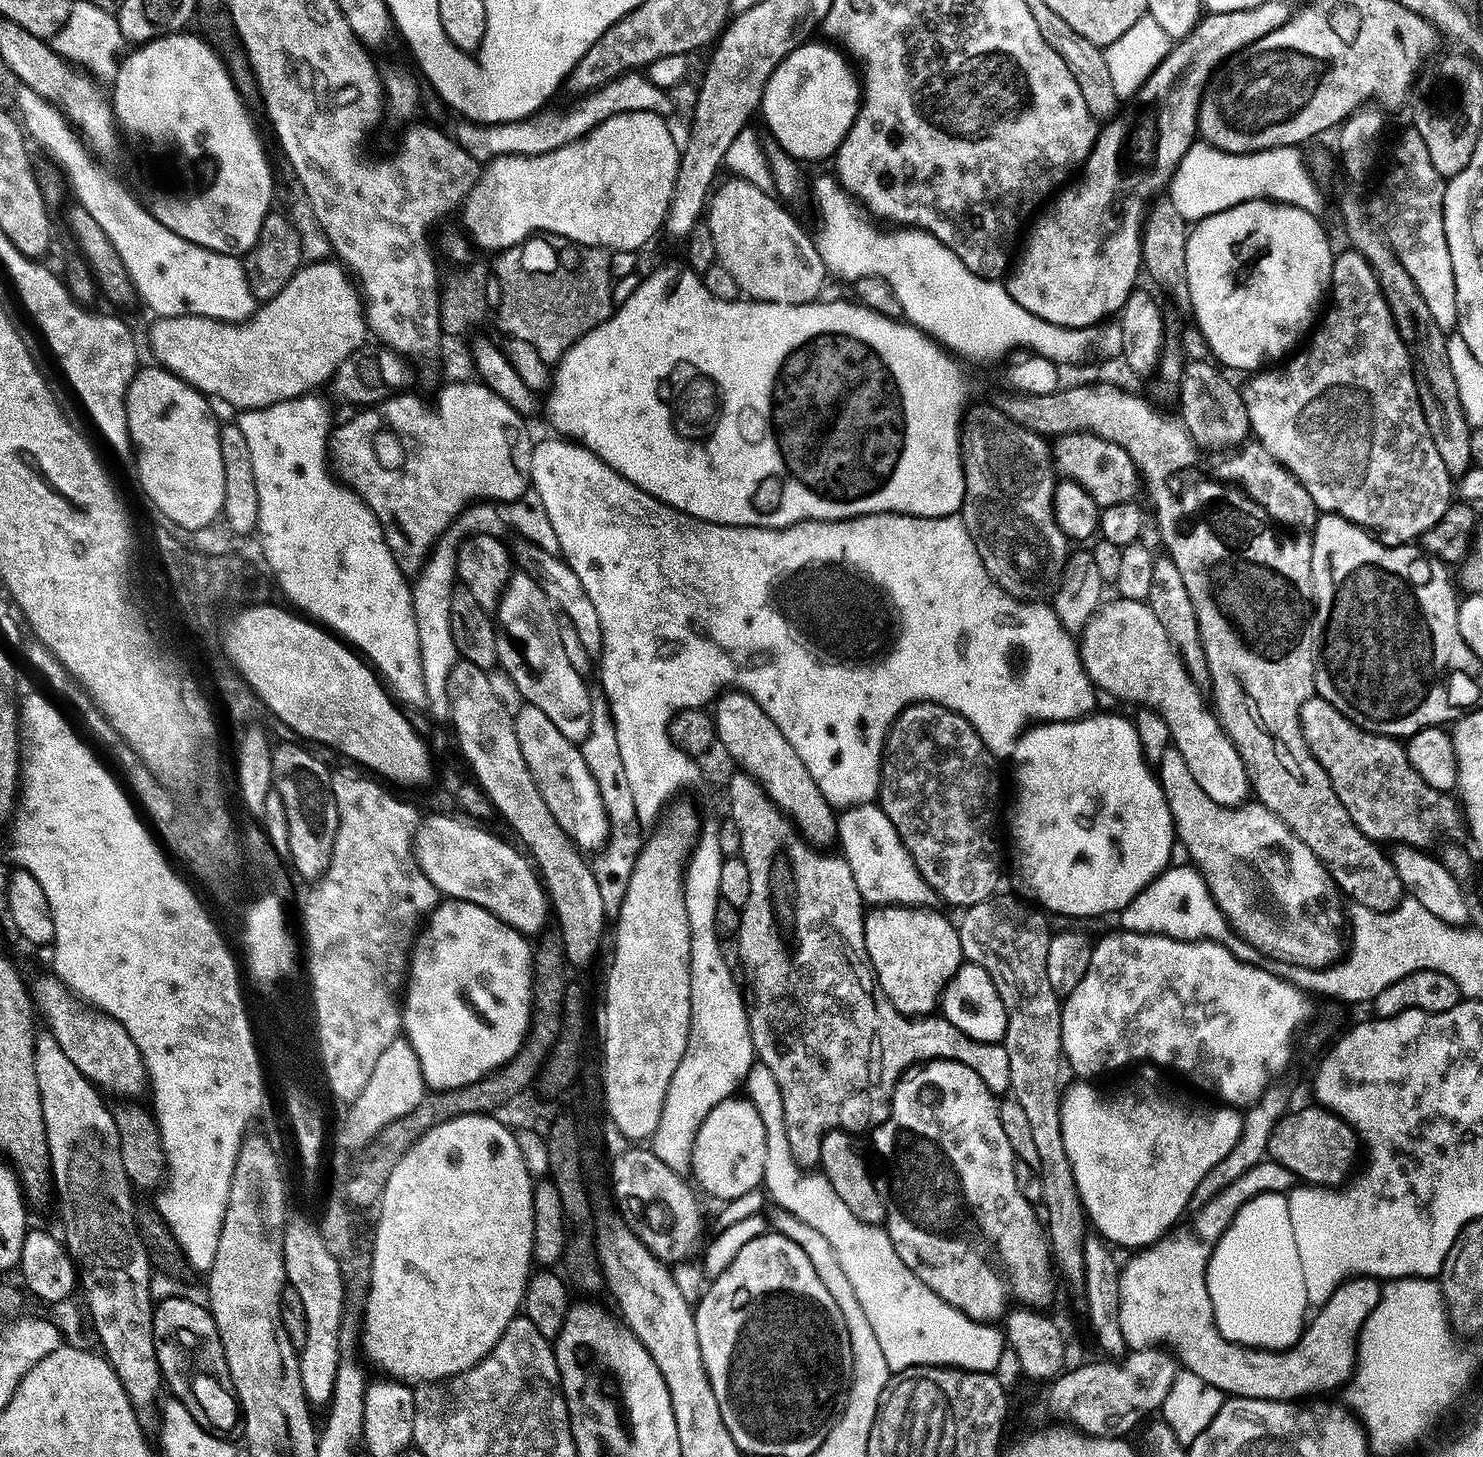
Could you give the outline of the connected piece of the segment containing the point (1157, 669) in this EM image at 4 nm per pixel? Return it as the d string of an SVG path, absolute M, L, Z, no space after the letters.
M1115 599L1101 603L1100 609L1090 618L1078 640L1080 661L1088 672L1089 680L1101 693L1109 692L1120 700L1129 700L1133 706L1143 706L1156 711L1169 727L1171 743L1181 752L1182 758L1194 774L1195 781L1212 801L1221 808L1235 808L1245 803L1250 796L1250 785L1242 758L1232 740L1220 727L1215 711L1209 707L1206 700L1204 705L1204 700L1192 681L1195 680L1193 673L1188 671L1179 652L1173 648L1166 630L1162 630L1162 622L1154 618L1154 614L1143 600Z

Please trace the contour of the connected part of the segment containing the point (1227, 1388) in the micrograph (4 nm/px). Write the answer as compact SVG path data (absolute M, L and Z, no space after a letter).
M1265 1158L1258 1162L1258 1166L1246 1170L1246 1174L1242 1174L1237 1181L1230 1182L1230 1186L1222 1190L1222 1194L1212 1198L1202 1210L1191 1217L1193 1220L1185 1228L1173 1227L1161 1240L1148 1245L1147 1248L1139 1249L1135 1254L1129 1255L1132 1257L1128 1261L1123 1261L1118 1282L1118 1323L1122 1325L1122 1338L1127 1342L1129 1349L1167 1346L1187 1371L1193 1372L1198 1378L1202 1378L1202 1381L1208 1382L1210 1386L1216 1387L1229 1397L1245 1396L1259 1400L1296 1402L1301 1398L1316 1398L1321 1394L1328 1394L1324 1392L1332 1392L1335 1388L1340 1390L1347 1385L1356 1367L1356 1345L1360 1331L1364 1328L1366 1318L1370 1318L1374 1306L1378 1306L1380 1301L1381 1281L1371 1276L1354 1276L1340 1284L1328 1301L1315 1309L1314 1315L1307 1321L1304 1333L1296 1341L1292 1351L1284 1356L1273 1355L1270 1358L1269 1355L1260 1355L1257 1352L1228 1348L1227 1344L1218 1338L1212 1325L1212 1310L1204 1290L1204 1266L1208 1253L1214 1250L1218 1243L1217 1236L1228 1221L1234 1222L1238 1210L1246 1206L1250 1198L1263 1192L1287 1193L1293 1184L1293 1174L1286 1170L1286 1166Z

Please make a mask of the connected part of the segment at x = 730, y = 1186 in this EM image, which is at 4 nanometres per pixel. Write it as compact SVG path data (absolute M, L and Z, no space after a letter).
M740 1094L718 1102L718 1106L706 1114L702 1126L698 1126L692 1147L690 1176L699 1191L709 1192L720 1202L727 1202L761 1187L765 1170L766 1126L762 1126L758 1110Z

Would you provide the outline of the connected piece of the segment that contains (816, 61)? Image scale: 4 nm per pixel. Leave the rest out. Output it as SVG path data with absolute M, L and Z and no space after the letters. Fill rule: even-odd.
M804 42L789 53L770 74L759 106L761 113L772 111L771 139L780 142L783 141L783 136L793 136L800 148L791 149L790 155L801 162L835 157L840 143L844 141L860 113L861 77L852 73L853 65L846 59L845 53L839 47L828 44ZM799 96L805 96L808 100L820 100L809 106L808 112L812 116L792 116L796 112L796 99Z

